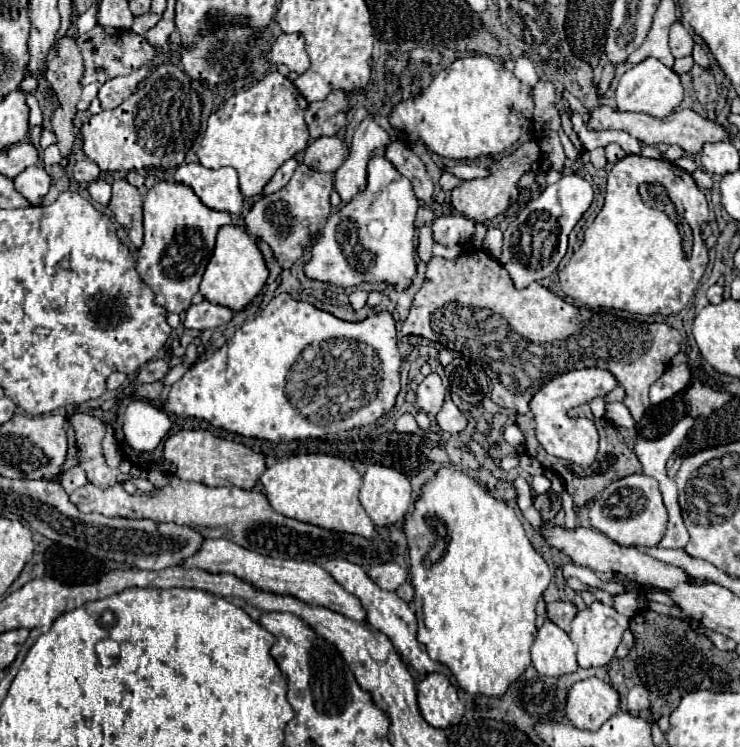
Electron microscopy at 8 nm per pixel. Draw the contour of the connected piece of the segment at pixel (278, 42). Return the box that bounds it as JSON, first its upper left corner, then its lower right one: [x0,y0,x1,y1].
[265,33,309,73]

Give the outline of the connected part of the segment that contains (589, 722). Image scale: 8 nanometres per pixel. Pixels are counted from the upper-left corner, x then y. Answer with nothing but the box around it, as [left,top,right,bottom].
[567,677,619,731]

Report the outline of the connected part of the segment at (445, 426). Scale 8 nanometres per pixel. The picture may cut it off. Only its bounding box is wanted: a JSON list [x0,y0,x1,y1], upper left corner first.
[435,397,467,435]

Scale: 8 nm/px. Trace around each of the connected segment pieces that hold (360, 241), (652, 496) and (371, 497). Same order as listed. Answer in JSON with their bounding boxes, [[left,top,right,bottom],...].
[[305,155,419,291],[589,473,667,547],[359,465,413,527]]

